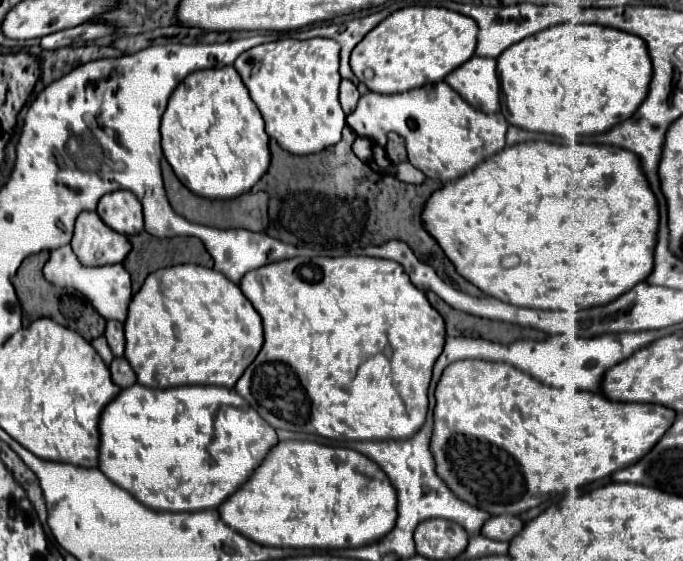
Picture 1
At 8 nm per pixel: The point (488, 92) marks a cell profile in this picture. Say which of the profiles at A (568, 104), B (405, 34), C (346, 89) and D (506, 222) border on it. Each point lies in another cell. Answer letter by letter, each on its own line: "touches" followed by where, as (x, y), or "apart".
A: touches (497, 74)
B: touches (459, 66)
C: apart
D: apart

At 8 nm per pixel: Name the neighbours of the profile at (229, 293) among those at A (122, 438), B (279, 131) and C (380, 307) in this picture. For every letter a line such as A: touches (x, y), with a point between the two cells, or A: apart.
A: touches (183, 385)
B: apart
C: touches (262, 327)

